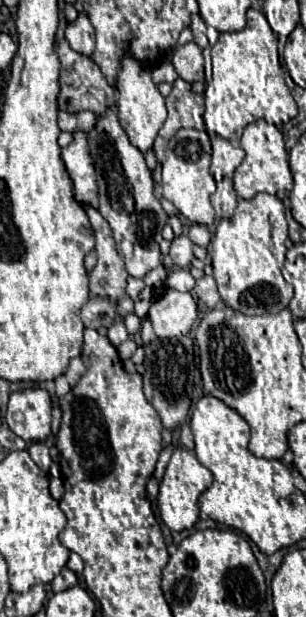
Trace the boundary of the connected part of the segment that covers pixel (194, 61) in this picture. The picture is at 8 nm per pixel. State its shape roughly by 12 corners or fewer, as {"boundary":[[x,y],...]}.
{"boundary":[[196,42],[178,46],[172,66],[186,82],[204,82]]}

